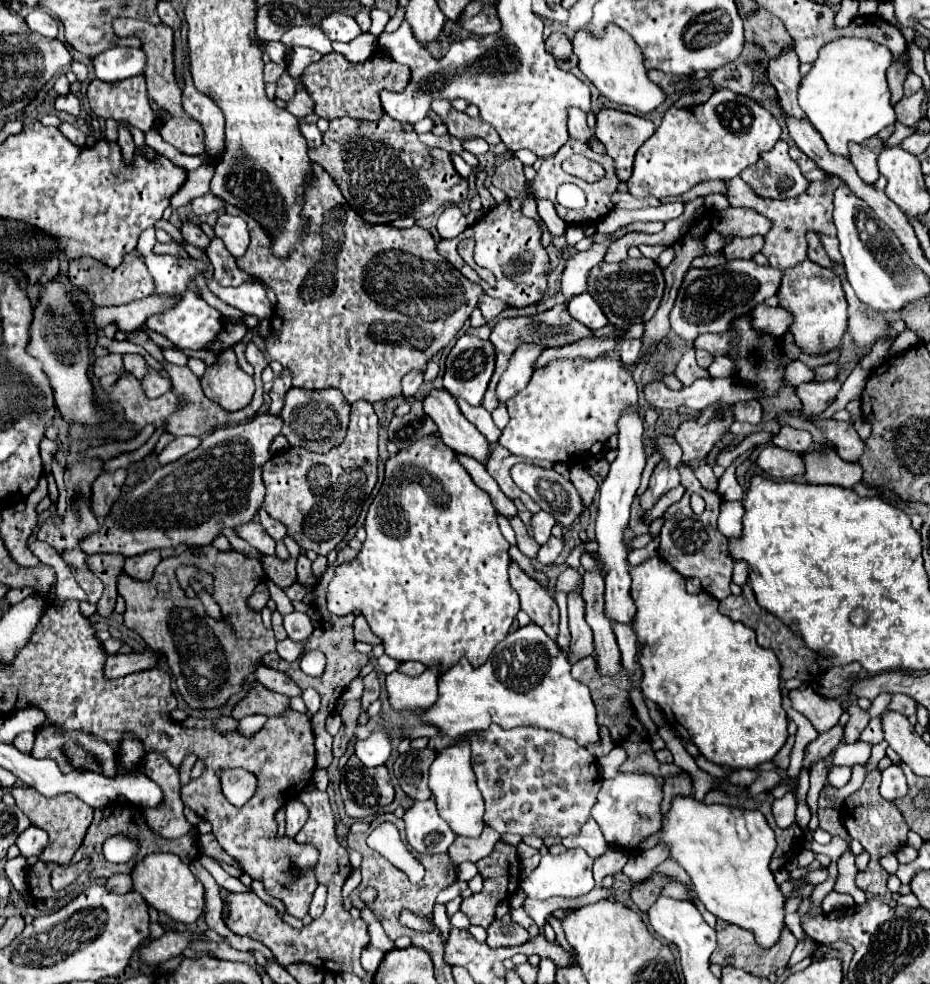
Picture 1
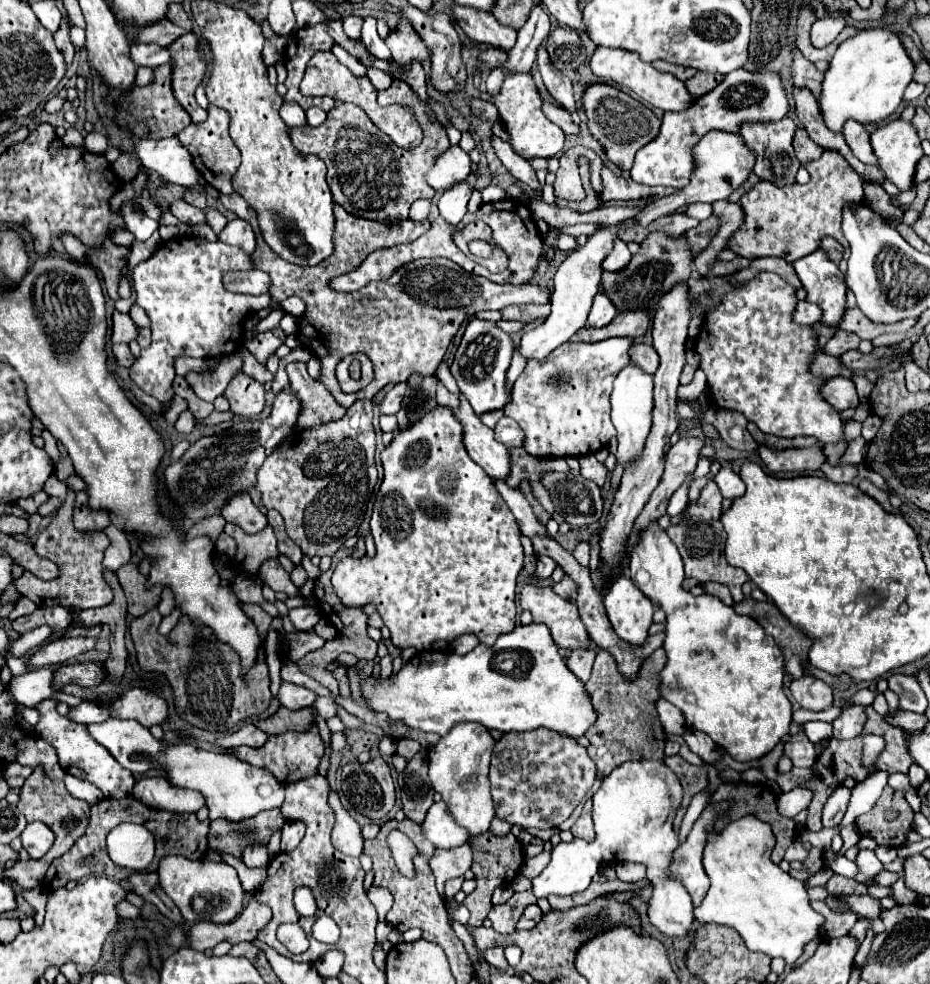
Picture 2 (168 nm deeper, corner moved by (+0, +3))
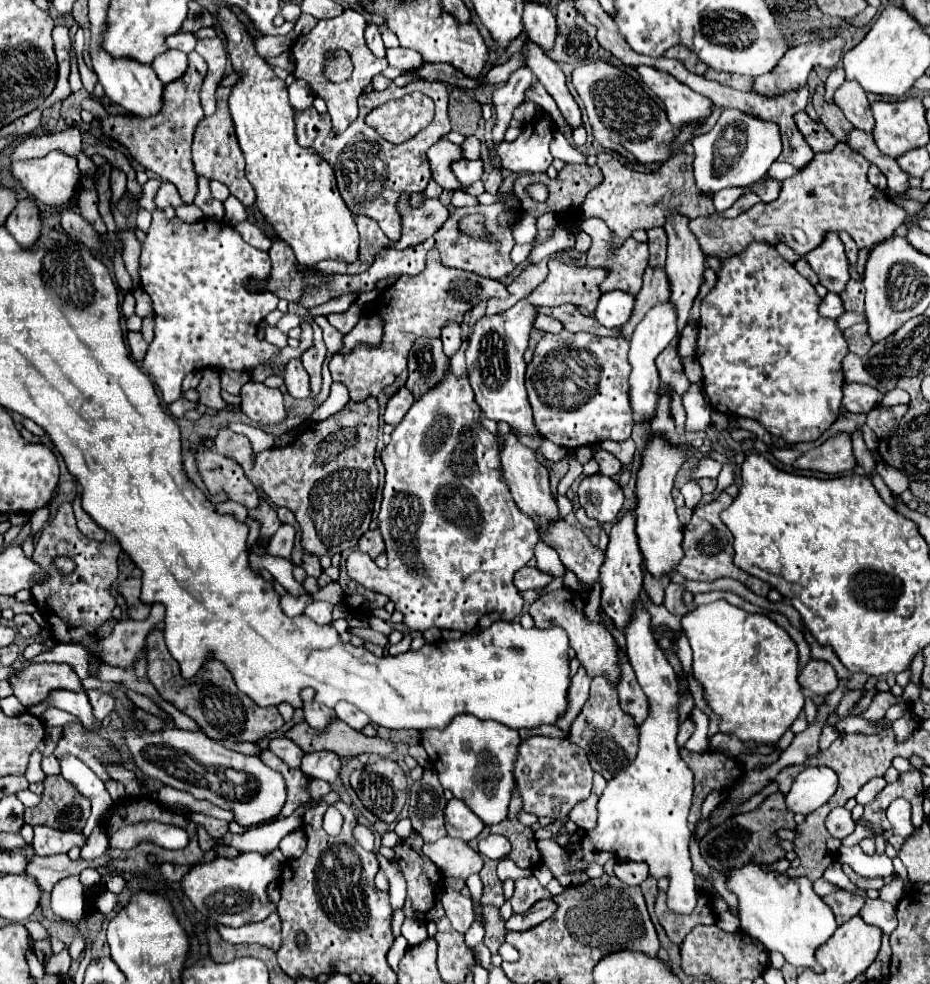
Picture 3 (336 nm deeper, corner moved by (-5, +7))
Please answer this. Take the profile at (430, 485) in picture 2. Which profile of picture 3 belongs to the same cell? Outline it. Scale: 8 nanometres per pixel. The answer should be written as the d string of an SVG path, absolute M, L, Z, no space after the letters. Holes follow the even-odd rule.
M448 373L438 387L416 401L392 431L390 443L380 457L386 467L386 485L378 529L386 543L388 565L380 569L370 555L352 551L346 559L348 575L358 585L386 595L396 605L396 611L404 615L402 623L412 633L430 627L468 633L488 613L498 613L502 621L514 621L524 601L512 579L534 557L534 545L540 537L534 521L514 505L508 487L500 479L498 443L480 425L480 407L474 401L468 377L458 379Z

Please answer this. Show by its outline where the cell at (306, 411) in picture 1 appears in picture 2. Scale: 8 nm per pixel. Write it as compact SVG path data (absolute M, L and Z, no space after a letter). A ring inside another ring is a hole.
M289 363L287 375L289 387L293 389L293 393L297 393L297 397L301 397L303 403L299 413L299 427L317 429L317 425L337 421L345 415L345 409L337 405L325 385L309 377L307 363Z

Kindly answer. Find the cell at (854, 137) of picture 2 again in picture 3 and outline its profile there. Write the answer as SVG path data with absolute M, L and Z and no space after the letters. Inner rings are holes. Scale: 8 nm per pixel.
M844 81L842 87L834 93L834 101L842 109L844 117L860 131L872 133L874 131L874 117L866 93L856 81Z

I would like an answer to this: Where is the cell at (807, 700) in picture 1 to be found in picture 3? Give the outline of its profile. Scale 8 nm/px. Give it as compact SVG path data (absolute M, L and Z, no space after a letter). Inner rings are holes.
M812 659L800 671L798 683L802 685L802 689L810 689L816 695L828 695L838 685L838 677L836 677L836 671L830 663Z

